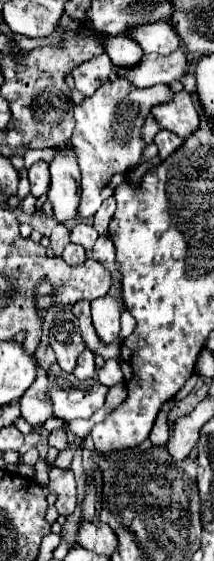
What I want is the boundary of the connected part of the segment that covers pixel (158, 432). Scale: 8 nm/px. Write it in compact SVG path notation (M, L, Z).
M174 399L166 401L166 403L162 405L162 409L160 409L160 413L158 413L156 421L154 421L154 427L152 427L152 431L150 431L150 441L152 441L154 445L162 445L162 443L166 443L166 441L168 441L168 437L170 437L168 413L170 413L170 409L172 409L172 407L174 407Z

